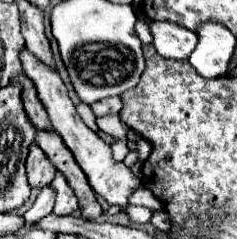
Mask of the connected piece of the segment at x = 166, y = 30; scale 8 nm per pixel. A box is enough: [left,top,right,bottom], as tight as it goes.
[151,21,197,61]

